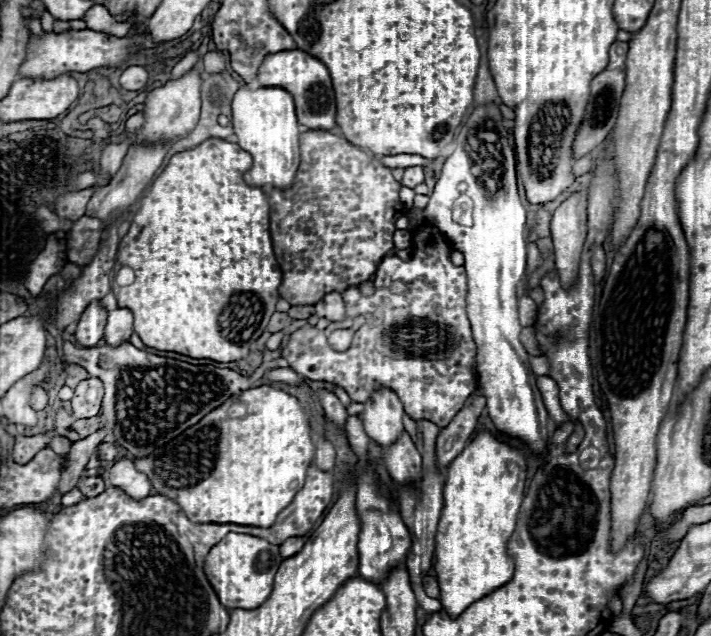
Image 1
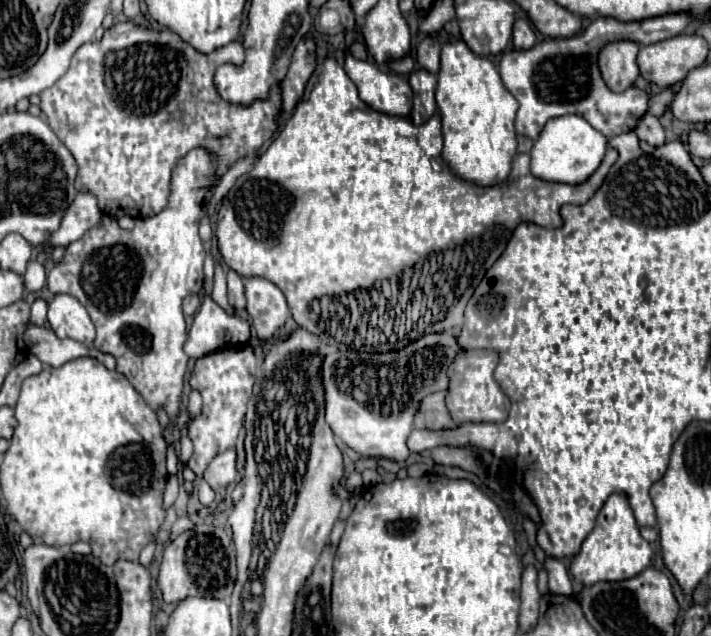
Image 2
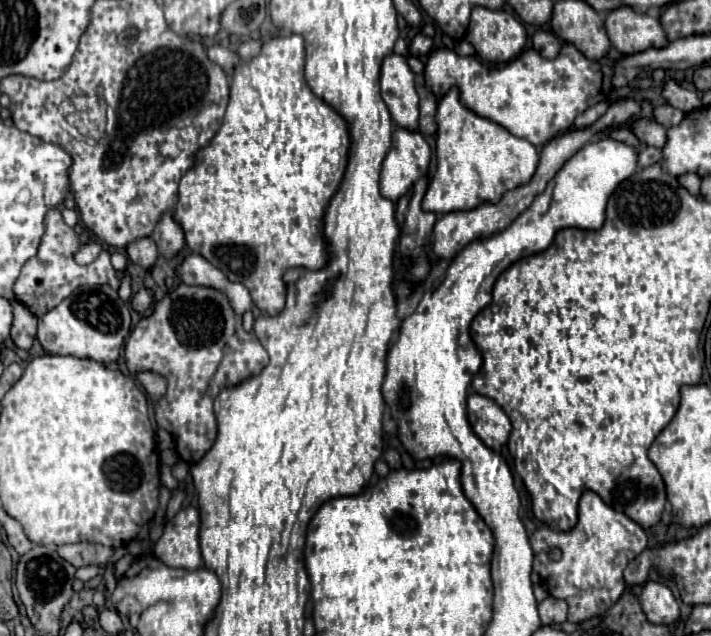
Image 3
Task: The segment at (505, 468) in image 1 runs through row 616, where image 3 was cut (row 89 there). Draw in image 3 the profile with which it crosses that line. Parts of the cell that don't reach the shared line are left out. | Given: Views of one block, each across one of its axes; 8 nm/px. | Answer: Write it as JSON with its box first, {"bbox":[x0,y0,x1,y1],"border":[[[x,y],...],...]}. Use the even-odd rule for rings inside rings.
{"bbox":[422,88,538,214],"border":[[[452,88],[436,112],[436,172],[428,184],[422,208],[434,214],[470,210],[478,204],[496,204],[508,190],[528,184],[538,166],[538,152],[526,140],[510,134],[500,124],[468,110]]]}

